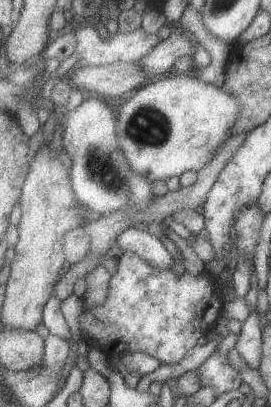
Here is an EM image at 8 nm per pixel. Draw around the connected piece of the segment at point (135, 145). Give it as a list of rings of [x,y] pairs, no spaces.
[[[176,73],[172,77],[163,77],[163,80],[137,88],[130,100],[122,102],[121,108],[117,109],[118,119],[116,131],[118,143],[120,149],[125,153],[127,162],[131,165],[131,168],[133,168],[135,172],[146,176],[151,182],[154,182],[155,180],[166,180],[171,176],[180,177],[184,172],[198,171],[199,169],[202,169],[205,165],[208,165],[209,162],[213,160],[213,157],[216,156],[220,146],[224,145],[225,142],[229,140],[230,131],[236,125],[239,113],[241,112],[241,107],[242,104],[238,99],[238,96],[236,94],[226,93],[222,86],[220,87],[214,84],[209,84],[209,82],[205,82],[204,80],[200,80],[200,77],[197,73]]]

